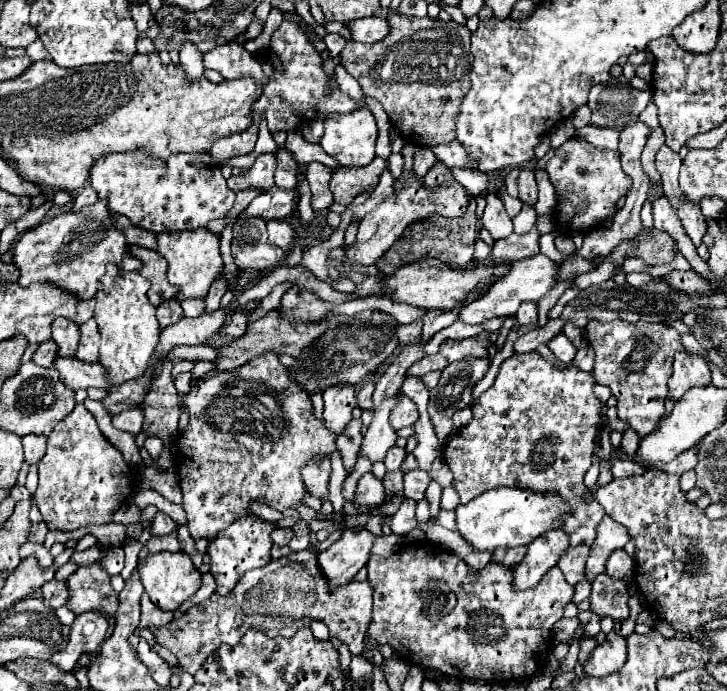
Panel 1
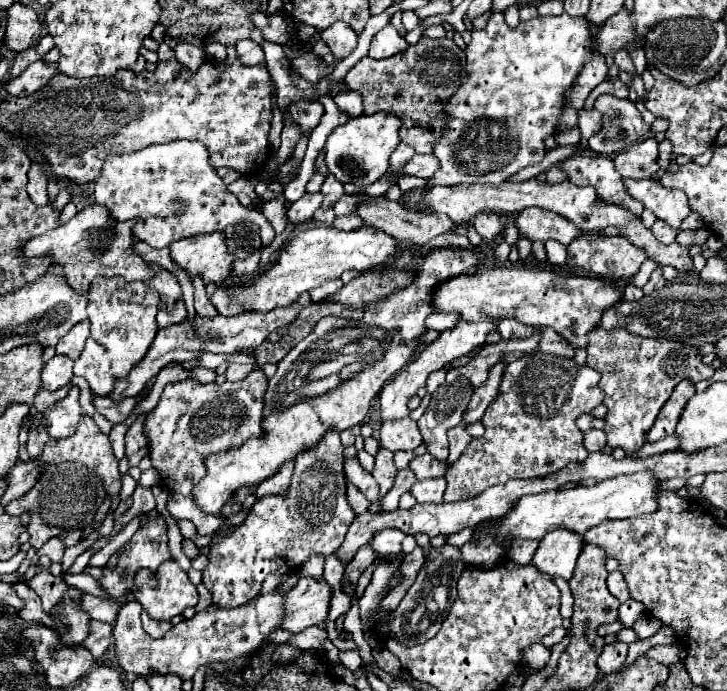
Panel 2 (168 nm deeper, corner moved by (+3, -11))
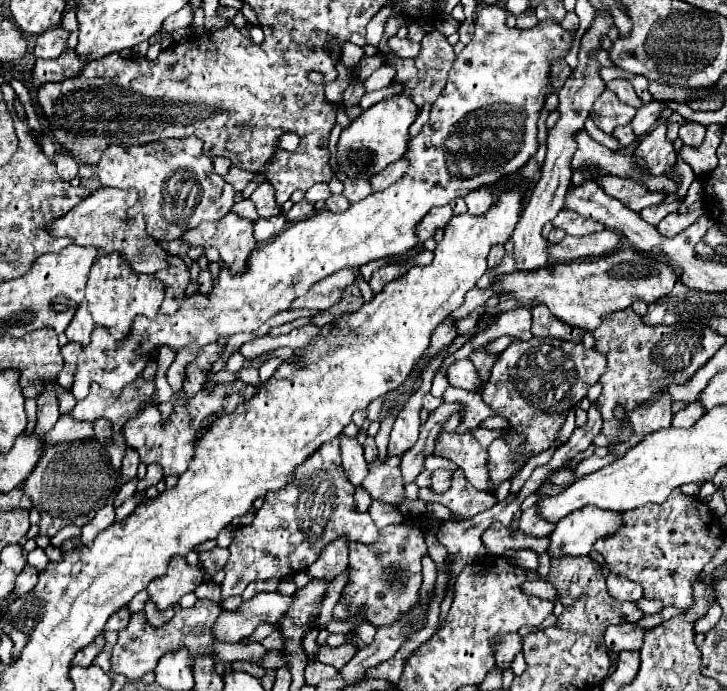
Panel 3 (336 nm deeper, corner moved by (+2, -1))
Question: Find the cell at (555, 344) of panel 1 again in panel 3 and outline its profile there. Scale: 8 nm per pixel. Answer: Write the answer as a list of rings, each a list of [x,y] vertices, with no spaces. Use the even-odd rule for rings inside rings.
[[[537,305],[531,309],[533,313],[533,335],[537,337],[553,337],[553,339],[561,339],[561,341],[575,341],[581,343],[583,339],[583,329],[577,327],[569,327],[563,321],[559,321],[545,305]]]

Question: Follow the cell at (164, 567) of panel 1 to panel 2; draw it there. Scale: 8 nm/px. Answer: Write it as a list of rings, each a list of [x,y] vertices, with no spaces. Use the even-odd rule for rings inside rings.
[[[170,559],[162,563],[156,573],[158,587],[152,589],[144,575],[138,577],[138,591],[134,593],[136,601],[144,607],[144,611],[158,621],[170,621],[174,615],[180,615],[186,607],[194,607],[198,603],[198,591],[190,583],[186,571]]]

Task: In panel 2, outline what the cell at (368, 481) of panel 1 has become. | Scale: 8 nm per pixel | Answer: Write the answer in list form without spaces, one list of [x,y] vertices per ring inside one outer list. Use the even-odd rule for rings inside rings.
[[[344,459],[344,475],[346,479],[356,485],[372,503],[378,501],[378,483],[374,481],[374,477],[362,469],[362,465],[358,463],[358,459]]]

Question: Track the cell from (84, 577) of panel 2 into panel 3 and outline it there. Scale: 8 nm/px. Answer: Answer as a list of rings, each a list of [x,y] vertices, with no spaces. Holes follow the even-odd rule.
[[[35,549],[35,551],[31,551],[29,555],[27,555],[27,563],[31,565],[31,567],[35,567],[37,571],[45,571],[45,567],[51,563],[51,559],[45,555],[45,551],[43,549]]]

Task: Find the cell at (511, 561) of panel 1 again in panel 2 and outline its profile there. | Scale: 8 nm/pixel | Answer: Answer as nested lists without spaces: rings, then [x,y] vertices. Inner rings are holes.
[[[514,539],[512,541],[512,549],[508,553],[508,559],[518,563],[518,565],[526,565],[532,561],[532,555],[536,553],[536,547],[538,547],[540,541],[536,539]]]

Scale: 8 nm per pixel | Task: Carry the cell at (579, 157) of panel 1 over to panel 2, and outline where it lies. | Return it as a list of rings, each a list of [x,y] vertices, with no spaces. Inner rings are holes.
[[[574,155],[562,163],[562,169],[570,173],[570,181],[578,187],[590,185],[596,189],[598,197],[610,205],[620,205],[634,215],[642,215],[644,205],[632,199],[622,183],[622,175],[616,171],[614,163],[602,155]]]

